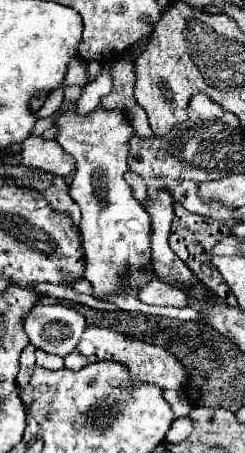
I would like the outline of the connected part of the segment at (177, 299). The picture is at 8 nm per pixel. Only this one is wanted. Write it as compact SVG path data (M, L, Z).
M153 278L149 284L145 284L135 296L145 304L157 304L157 306L185 308L189 304L189 296L183 290L177 290L177 286L169 286L159 278Z

